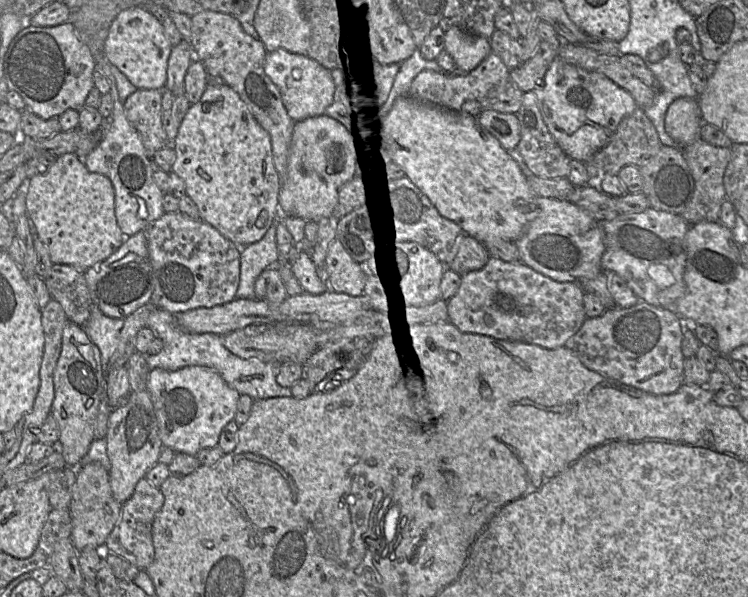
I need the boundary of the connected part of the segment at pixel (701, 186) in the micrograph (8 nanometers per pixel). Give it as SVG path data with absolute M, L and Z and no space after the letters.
M697 139L682 149L695 183L695 189L690 203L680 215L690 226L703 221L719 222L721 205L727 199L724 187L724 173L731 158L731 148L717 147L703 139Z

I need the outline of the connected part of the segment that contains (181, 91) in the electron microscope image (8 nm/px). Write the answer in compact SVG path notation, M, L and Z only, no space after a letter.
M182 40L171 49L165 87L175 95L185 95L184 79L194 54L189 41Z

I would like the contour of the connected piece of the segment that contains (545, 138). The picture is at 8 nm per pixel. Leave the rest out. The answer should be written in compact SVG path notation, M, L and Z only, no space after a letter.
M534 91L524 93L521 107L515 115L520 124L520 141L516 149L521 154L529 170L540 178L567 178L570 173L571 159L555 141L545 124L537 106L537 98Z

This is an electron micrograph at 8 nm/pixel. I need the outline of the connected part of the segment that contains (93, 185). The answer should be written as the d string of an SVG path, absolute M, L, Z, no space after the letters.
M76 154L57 157L43 174L30 178L27 215L53 264L69 265L83 272L106 260L125 241L115 214L115 190L111 180L91 172Z

